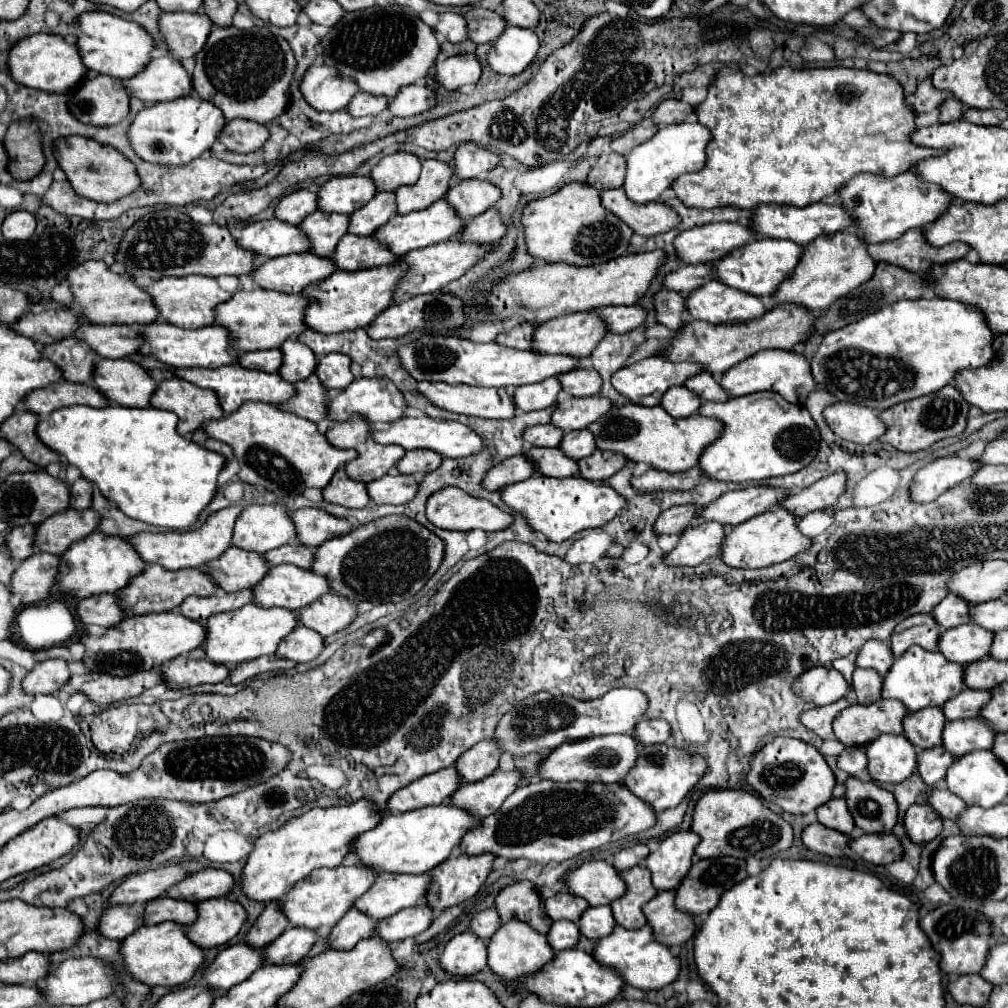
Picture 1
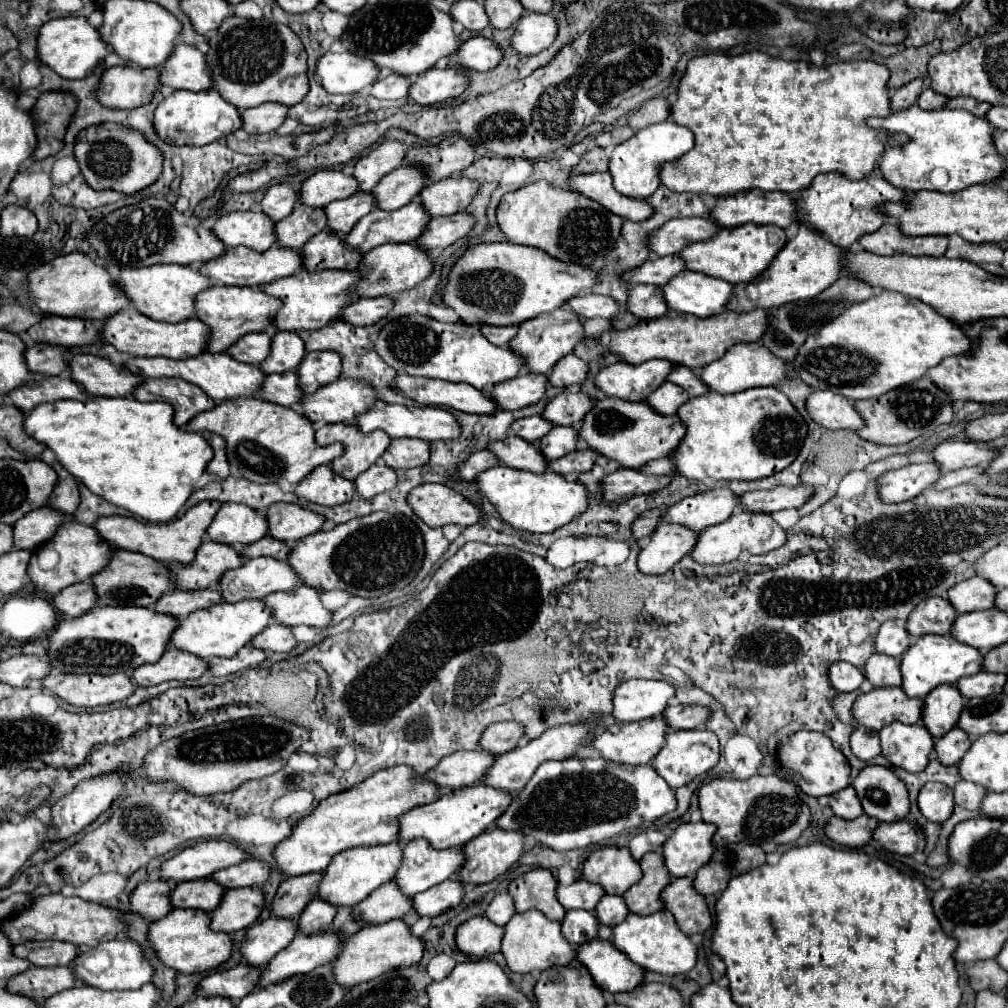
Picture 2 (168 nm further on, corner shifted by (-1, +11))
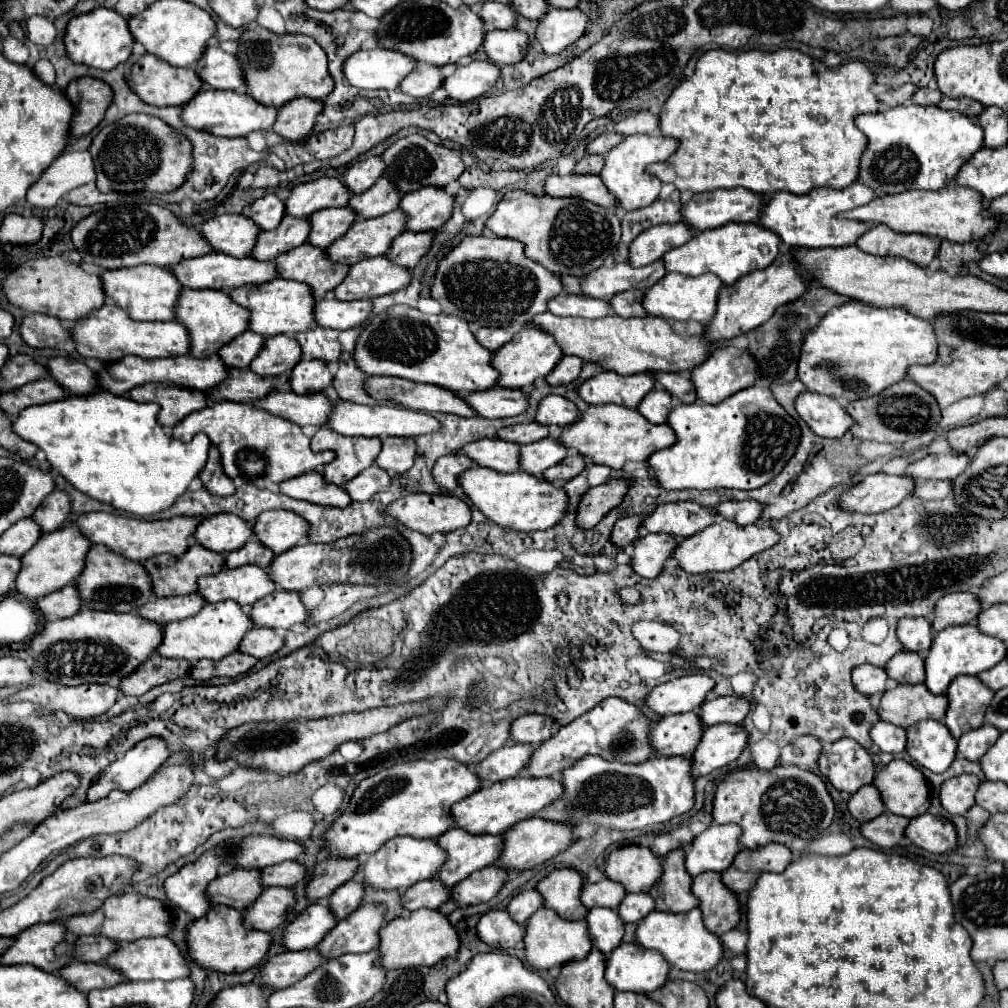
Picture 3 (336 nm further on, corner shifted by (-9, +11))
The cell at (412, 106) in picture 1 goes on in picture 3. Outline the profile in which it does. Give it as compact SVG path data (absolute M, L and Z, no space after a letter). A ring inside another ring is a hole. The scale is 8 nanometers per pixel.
M473 60L467 66L457 66L457 70L443 80L441 88L447 90L451 100L469 102L487 94L491 88L497 86L497 82L499 68L495 64Z

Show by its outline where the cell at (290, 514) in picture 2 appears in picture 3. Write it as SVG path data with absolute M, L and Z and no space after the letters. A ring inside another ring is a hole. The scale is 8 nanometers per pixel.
M267 510L257 516L253 532L261 544L281 554L301 544L309 536L309 528L311 524L291 510Z

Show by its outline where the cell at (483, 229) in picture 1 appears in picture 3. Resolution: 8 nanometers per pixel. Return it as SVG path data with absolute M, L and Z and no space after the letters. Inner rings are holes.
M405 232L399 240L395 240L395 244L391 244L391 252L387 252L387 256L405 268L415 268L417 262L431 250L433 236L435 232Z

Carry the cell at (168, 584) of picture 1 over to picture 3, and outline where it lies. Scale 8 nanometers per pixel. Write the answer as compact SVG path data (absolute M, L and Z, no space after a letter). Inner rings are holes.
M93 544L87 556L87 564L83 574L77 580L77 588L81 592L81 610L111 610L111 612L139 612L143 604L155 598L151 576L141 562L129 560L113 550Z

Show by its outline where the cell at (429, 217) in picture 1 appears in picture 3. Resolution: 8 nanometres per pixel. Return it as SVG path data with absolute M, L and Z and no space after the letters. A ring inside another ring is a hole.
M397 208L377 218L357 218L351 230L335 240L327 252L331 260L355 264L369 256L387 254L393 240L407 230L407 214Z

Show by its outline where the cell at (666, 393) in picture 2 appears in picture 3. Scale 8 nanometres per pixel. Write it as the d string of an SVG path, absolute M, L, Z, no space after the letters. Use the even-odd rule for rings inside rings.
M655 388L653 392L647 394L647 398L639 404L637 410L639 410L643 416L647 416L647 420L651 420L653 424L663 424L675 404L677 404L675 398L673 398L667 390L663 390L663 388L657 390L657 388Z

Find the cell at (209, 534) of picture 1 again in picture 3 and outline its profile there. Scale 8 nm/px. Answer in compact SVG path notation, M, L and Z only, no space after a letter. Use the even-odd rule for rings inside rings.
M83 514L75 522L79 524L79 530L91 540L91 544L103 544L111 548L113 552L119 552L121 556L127 556L129 560L145 562L151 556L159 554L171 554L171 556L183 556L189 548L193 534L199 526L203 516L181 516L181 518L169 518L169 520L139 520L131 516L117 516L117 514Z

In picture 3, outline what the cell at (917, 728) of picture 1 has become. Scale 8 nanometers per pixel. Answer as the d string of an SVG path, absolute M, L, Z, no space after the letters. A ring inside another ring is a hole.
M957 676L947 688L949 708L943 720L951 736L959 738L963 732L983 726L983 708L991 696L993 692L975 676Z

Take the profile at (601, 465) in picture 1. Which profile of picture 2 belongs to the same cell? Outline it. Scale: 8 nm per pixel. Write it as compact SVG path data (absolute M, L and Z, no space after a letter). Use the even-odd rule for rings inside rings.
M587 448L587 450L575 450L575 452L571 452L571 454L567 454L567 456L559 458L559 460L549 462L547 468L553 470L553 472L559 472L559 474L563 474L563 476L575 478L575 476L591 470L597 456L599 456L599 454L593 452L593 450L589 450L589 448Z

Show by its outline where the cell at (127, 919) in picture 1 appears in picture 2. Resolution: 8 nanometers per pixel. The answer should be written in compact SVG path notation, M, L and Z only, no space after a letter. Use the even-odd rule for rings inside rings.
M147 880L131 894L131 910L149 920L163 918L171 908L171 880Z

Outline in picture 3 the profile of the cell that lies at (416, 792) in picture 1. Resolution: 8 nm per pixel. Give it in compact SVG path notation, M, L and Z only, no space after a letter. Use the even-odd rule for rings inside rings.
M507 744L491 752L485 760L471 766L471 770L479 776L483 784L501 782L517 776L525 768L531 752L533 752L533 746L529 744Z

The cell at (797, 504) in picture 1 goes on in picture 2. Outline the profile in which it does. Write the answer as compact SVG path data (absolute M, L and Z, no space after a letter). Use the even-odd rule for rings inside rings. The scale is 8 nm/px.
M777 486L773 490L755 490L755 492L745 492L739 496L739 506L747 512L759 512L759 514L771 514L783 508L799 508L807 498L813 494L809 486Z

